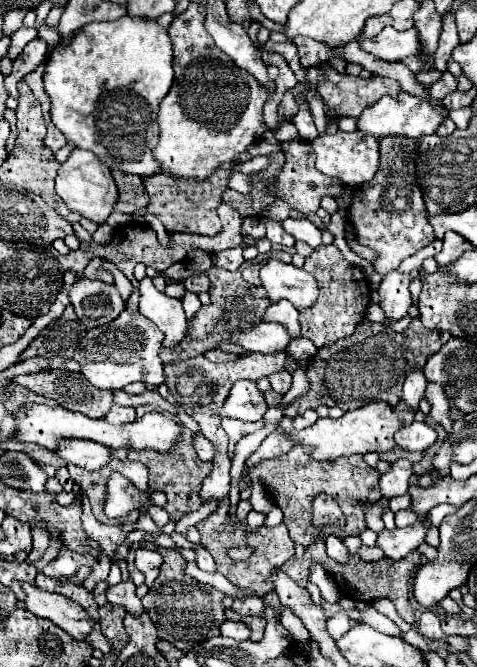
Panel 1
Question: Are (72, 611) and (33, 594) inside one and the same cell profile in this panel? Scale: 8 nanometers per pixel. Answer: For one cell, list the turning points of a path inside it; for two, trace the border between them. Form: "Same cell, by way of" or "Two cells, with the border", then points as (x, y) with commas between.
Same cell, by way of (53, 605)

